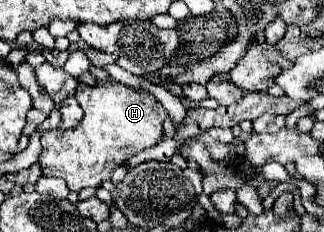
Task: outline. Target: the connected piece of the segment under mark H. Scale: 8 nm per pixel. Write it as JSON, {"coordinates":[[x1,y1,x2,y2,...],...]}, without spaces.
{"coordinates":[[108,78,96,86,78,86,76,100,84,110,82,122,66,131,58,128,42,132,40,152,42,174,64,178,72,192,80,192,88,186,102,186,102,182,110,180,120,162,144,148,158,144,162,138,162,122,166,120,168,112,148,92,132,90]]}

